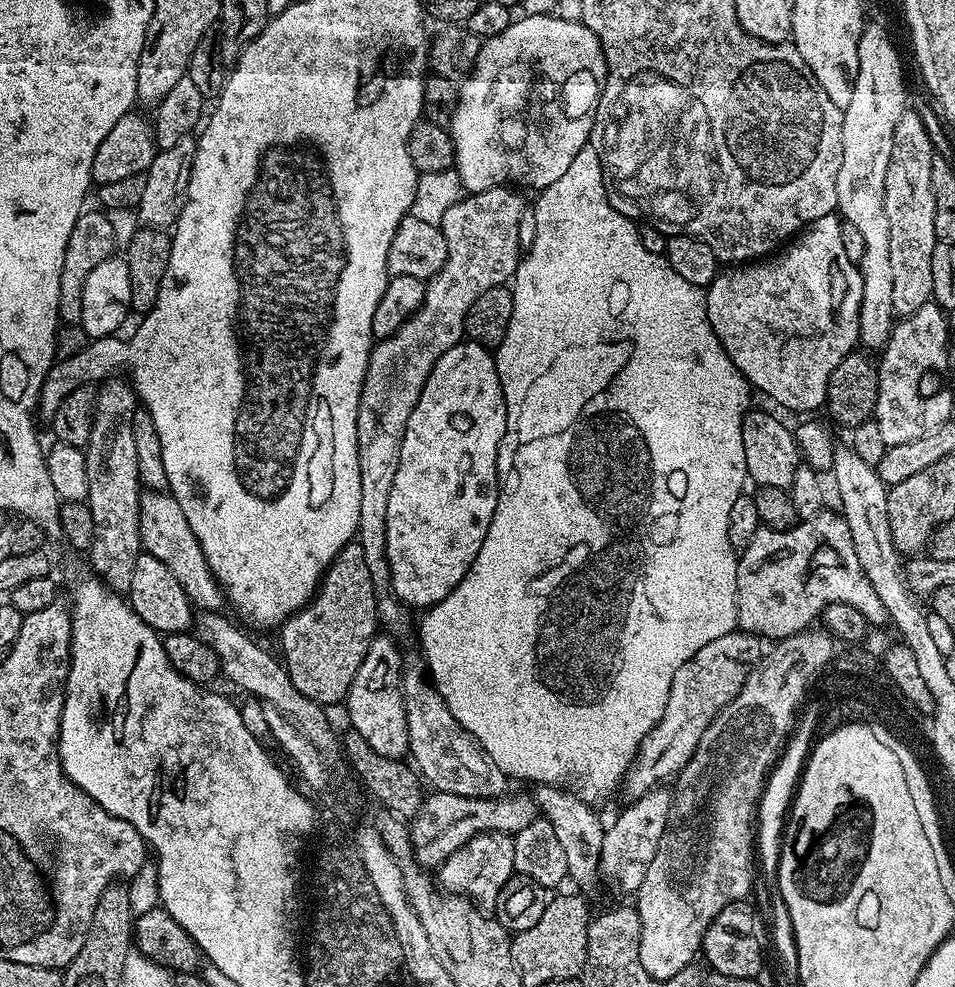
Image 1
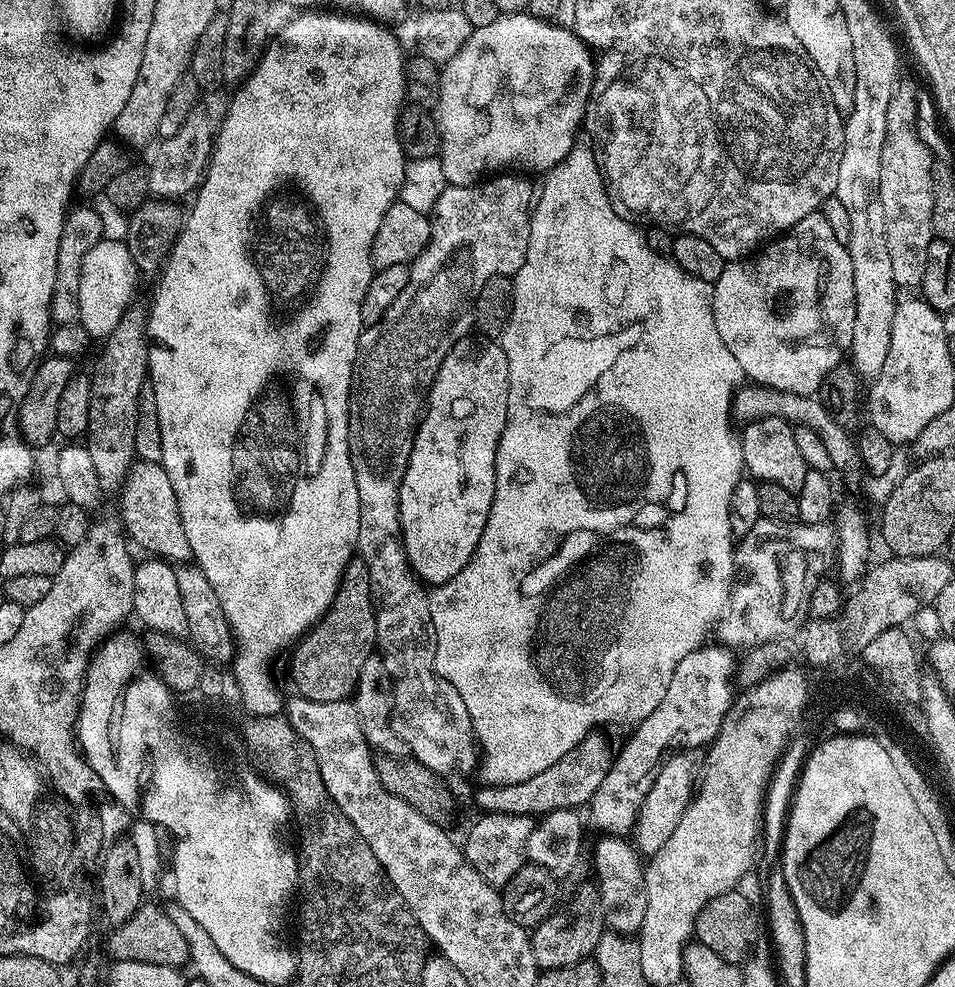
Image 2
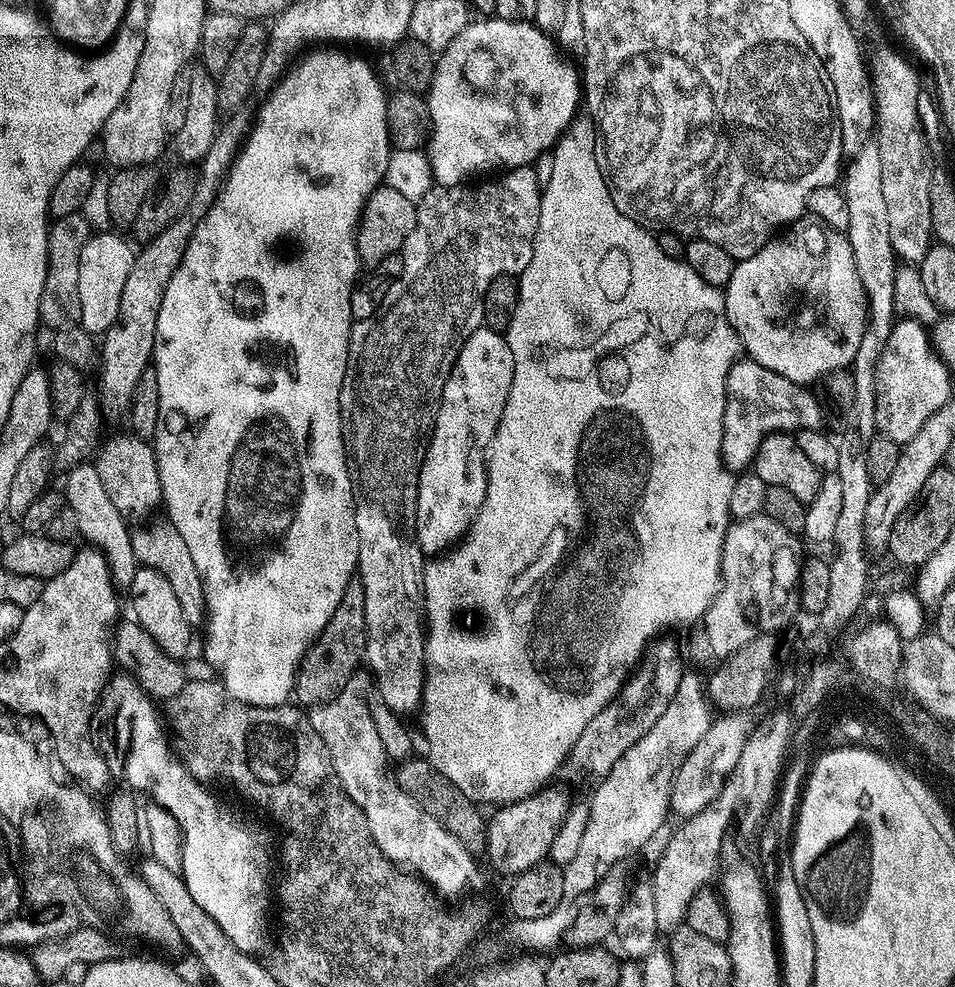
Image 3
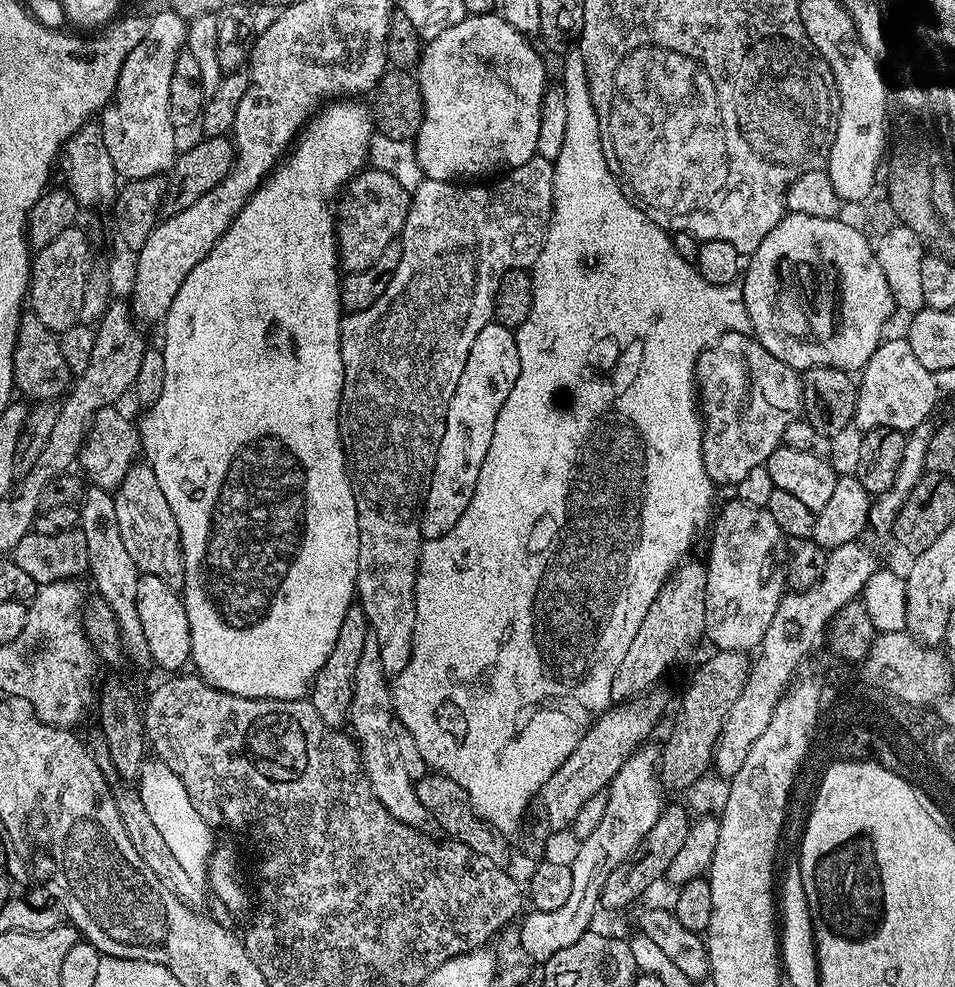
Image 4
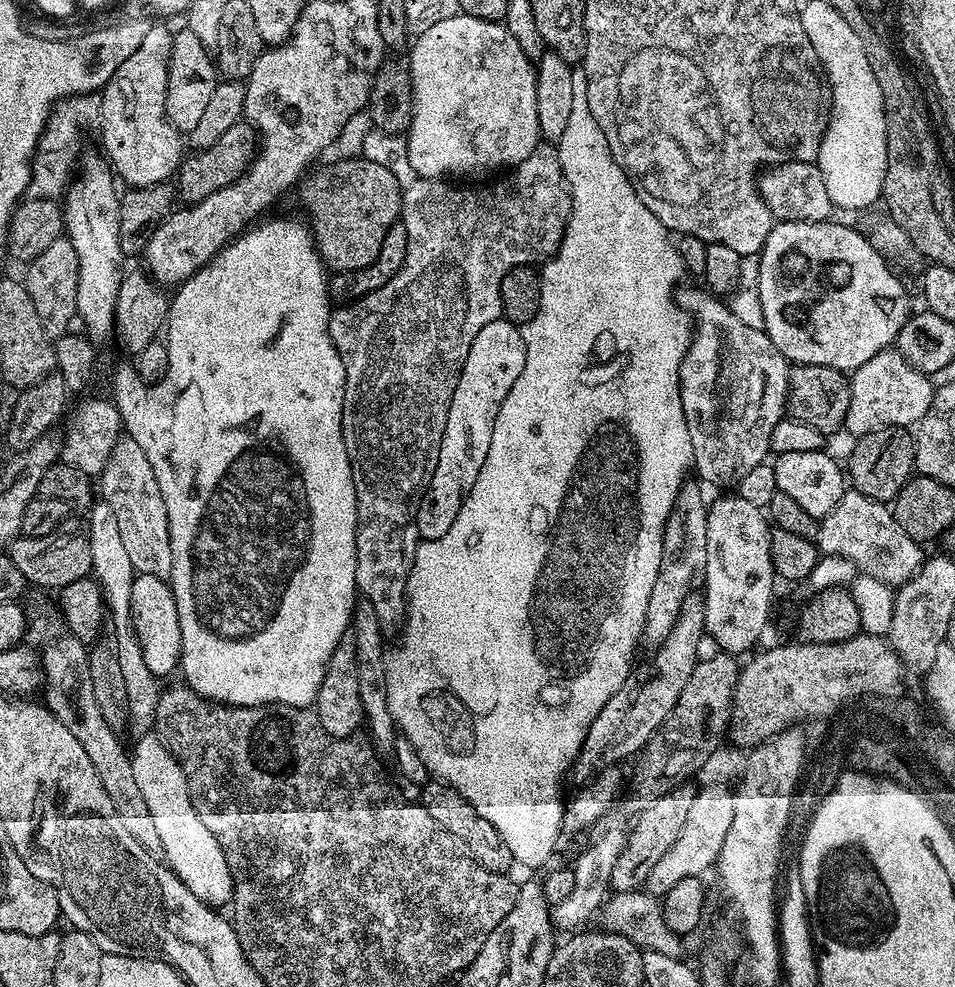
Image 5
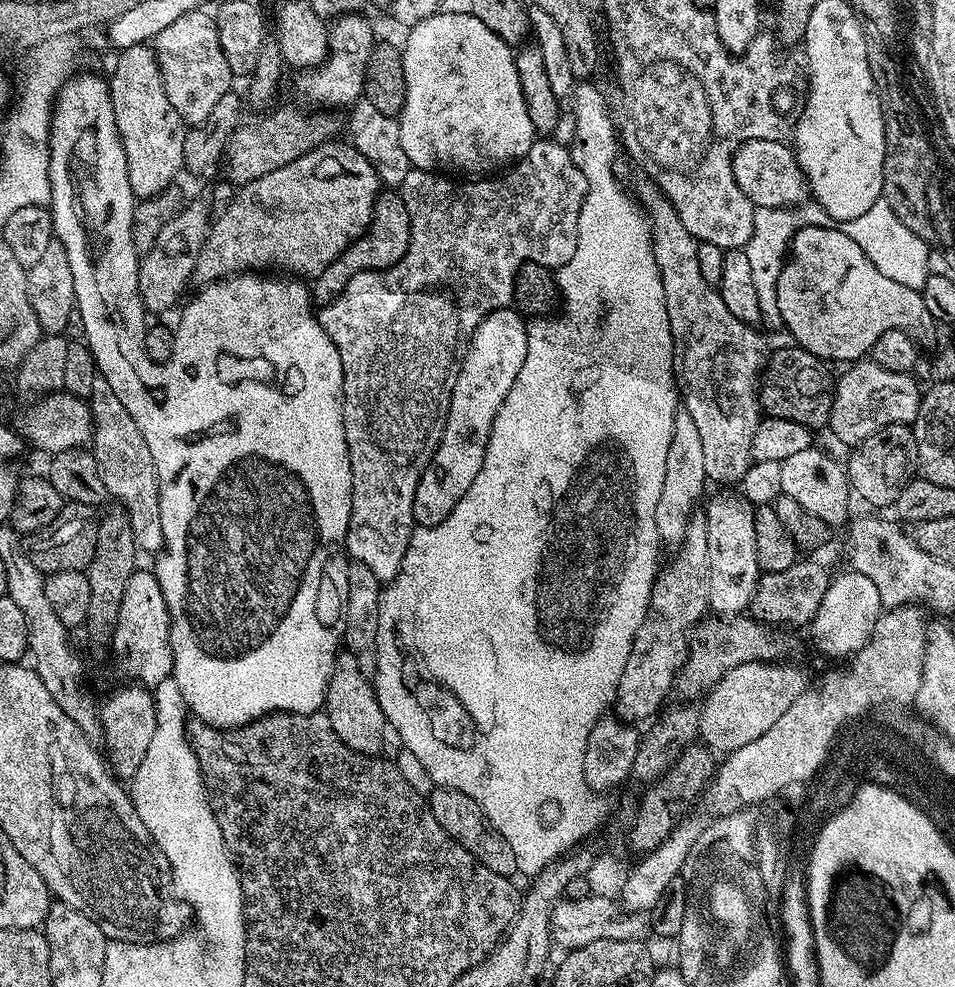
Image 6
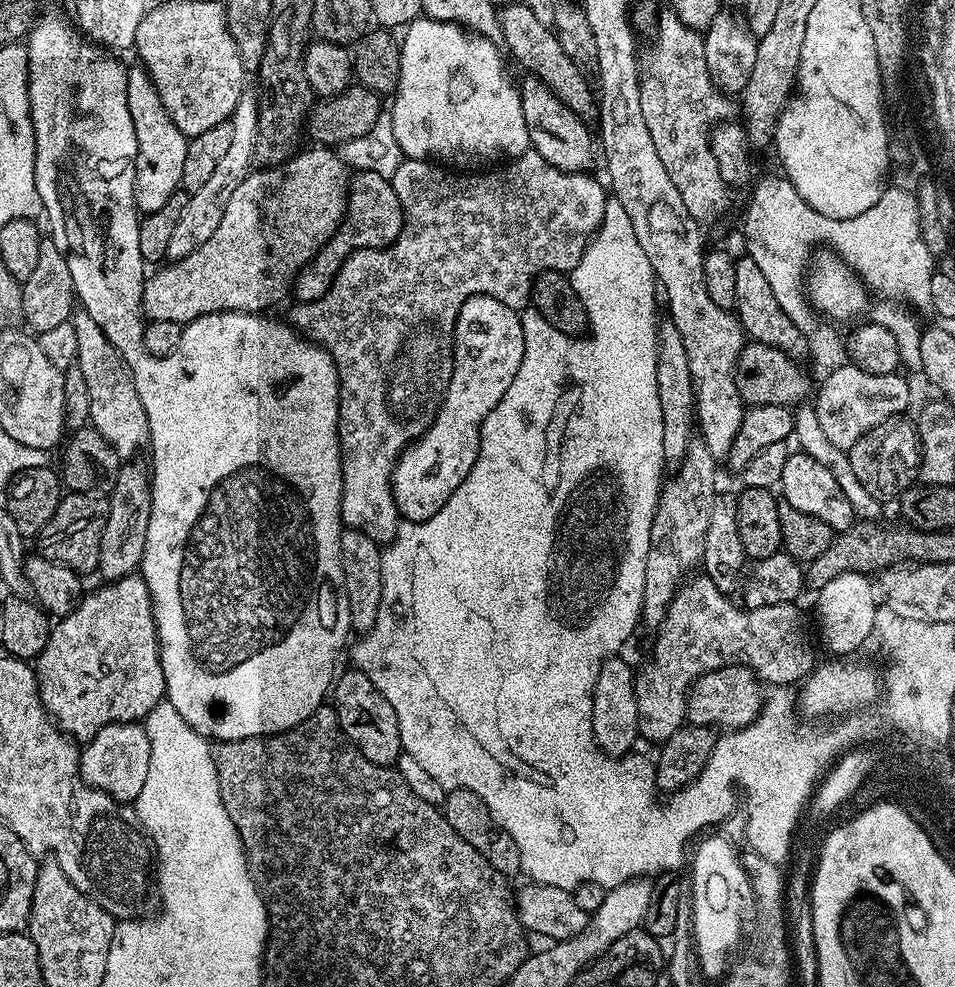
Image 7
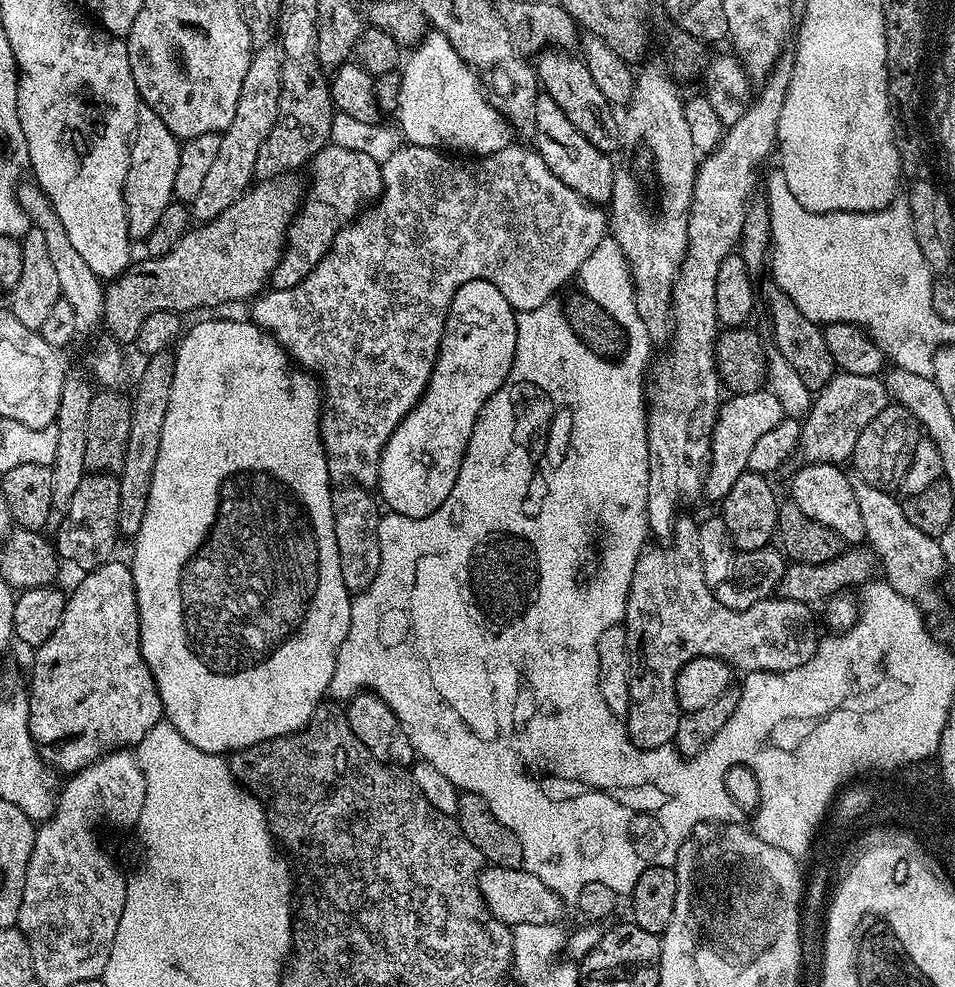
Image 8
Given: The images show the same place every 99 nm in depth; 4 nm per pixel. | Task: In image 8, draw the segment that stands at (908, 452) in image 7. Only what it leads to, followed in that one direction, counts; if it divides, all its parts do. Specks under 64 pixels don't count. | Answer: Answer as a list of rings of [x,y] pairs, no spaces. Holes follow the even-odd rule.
[[[890,402],[873,418],[858,434],[858,442],[854,442],[854,450],[850,464],[856,467],[855,475],[865,480],[870,486],[891,489],[899,485],[900,479],[910,470],[910,462],[914,458],[914,446],[922,439],[920,424],[900,404]]]

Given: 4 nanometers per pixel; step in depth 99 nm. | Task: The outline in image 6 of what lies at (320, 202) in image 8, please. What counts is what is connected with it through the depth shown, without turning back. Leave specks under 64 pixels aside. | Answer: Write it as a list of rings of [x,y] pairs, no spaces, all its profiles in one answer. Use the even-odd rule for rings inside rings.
[[[385,191],[376,200],[371,228],[358,237],[339,258],[330,262],[330,266],[326,266],[322,274],[318,274],[311,281],[310,291],[313,305],[323,306],[334,302],[334,298],[338,298],[342,290],[346,290],[346,284],[350,282],[350,278],[354,278],[354,274],[381,272],[384,268],[394,266],[404,257],[409,246],[410,214],[406,210],[404,199],[395,191]]]

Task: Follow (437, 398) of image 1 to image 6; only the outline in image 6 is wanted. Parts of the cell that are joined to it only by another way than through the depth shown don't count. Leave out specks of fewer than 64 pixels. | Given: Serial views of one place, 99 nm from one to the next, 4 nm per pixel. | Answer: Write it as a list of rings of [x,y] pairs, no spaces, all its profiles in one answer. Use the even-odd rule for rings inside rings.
[[[512,306],[490,313],[480,323],[478,330],[474,330],[472,341],[464,352],[464,360],[460,363],[460,373],[454,382],[440,445],[418,482],[412,518],[419,527],[441,524],[450,510],[458,506],[458,498],[470,490],[474,478],[478,478],[498,406],[502,406],[506,394],[510,394],[510,386],[514,386],[514,378],[518,378],[522,362],[526,362],[527,345],[528,325],[525,317]]]

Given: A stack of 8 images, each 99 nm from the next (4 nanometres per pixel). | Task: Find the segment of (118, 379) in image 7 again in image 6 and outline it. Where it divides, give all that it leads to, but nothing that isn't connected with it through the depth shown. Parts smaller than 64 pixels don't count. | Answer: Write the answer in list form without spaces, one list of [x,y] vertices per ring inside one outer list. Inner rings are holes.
[[[97,378],[92,387],[90,397],[92,410],[92,439],[90,451],[98,462],[98,474],[102,474],[104,491],[121,504],[123,515],[126,517],[126,528],[131,535],[133,543],[141,553],[159,553],[164,547],[162,538],[162,522],[160,521],[160,487],[158,486],[158,470],[154,470],[154,458],[150,458],[150,450],[146,447],[146,438],[142,438],[142,430],[126,414],[126,406],[121,396],[115,392],[113,385]]]

